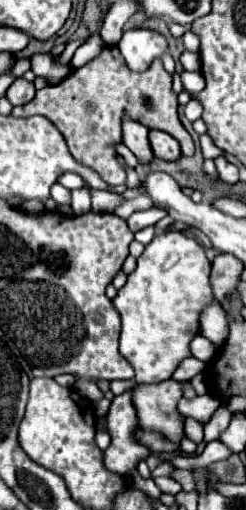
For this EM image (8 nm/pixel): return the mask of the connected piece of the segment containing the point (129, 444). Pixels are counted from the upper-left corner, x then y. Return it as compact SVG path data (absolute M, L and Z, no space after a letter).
M133 389L115 397L111 402L109 414L105 418L105 426L97 424L97 430L105 428L111 436L111 446L105 450L105 456L103 456L105 468L121 476L135 470L137 462L149 456L149 450L133 440L137 414L135 414L131 394Z

